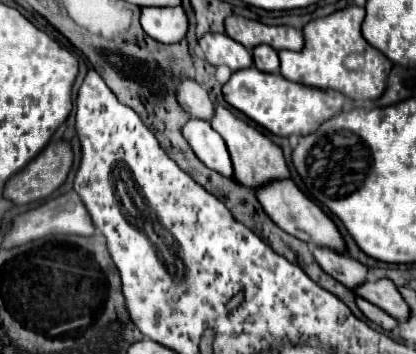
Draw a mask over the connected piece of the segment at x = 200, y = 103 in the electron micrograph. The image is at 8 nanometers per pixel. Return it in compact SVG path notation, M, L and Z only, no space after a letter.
M185 80L177 84L177 100L191 118L211 122L211 118L215 116L215 104L211 102L207 90L195 80Z

